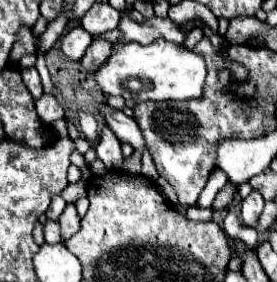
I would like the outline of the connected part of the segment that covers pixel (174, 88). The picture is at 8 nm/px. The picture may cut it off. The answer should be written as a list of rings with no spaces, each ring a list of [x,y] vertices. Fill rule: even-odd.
[[[129,41],[121,47],[115,47],[107,61],[95,71],[95,81],[103,95],[121,95],[123,99],[133,99],[137,103],[201,97],[205,77],[207,67],[203,57],[169,41],[153,41],[149,45]]]

